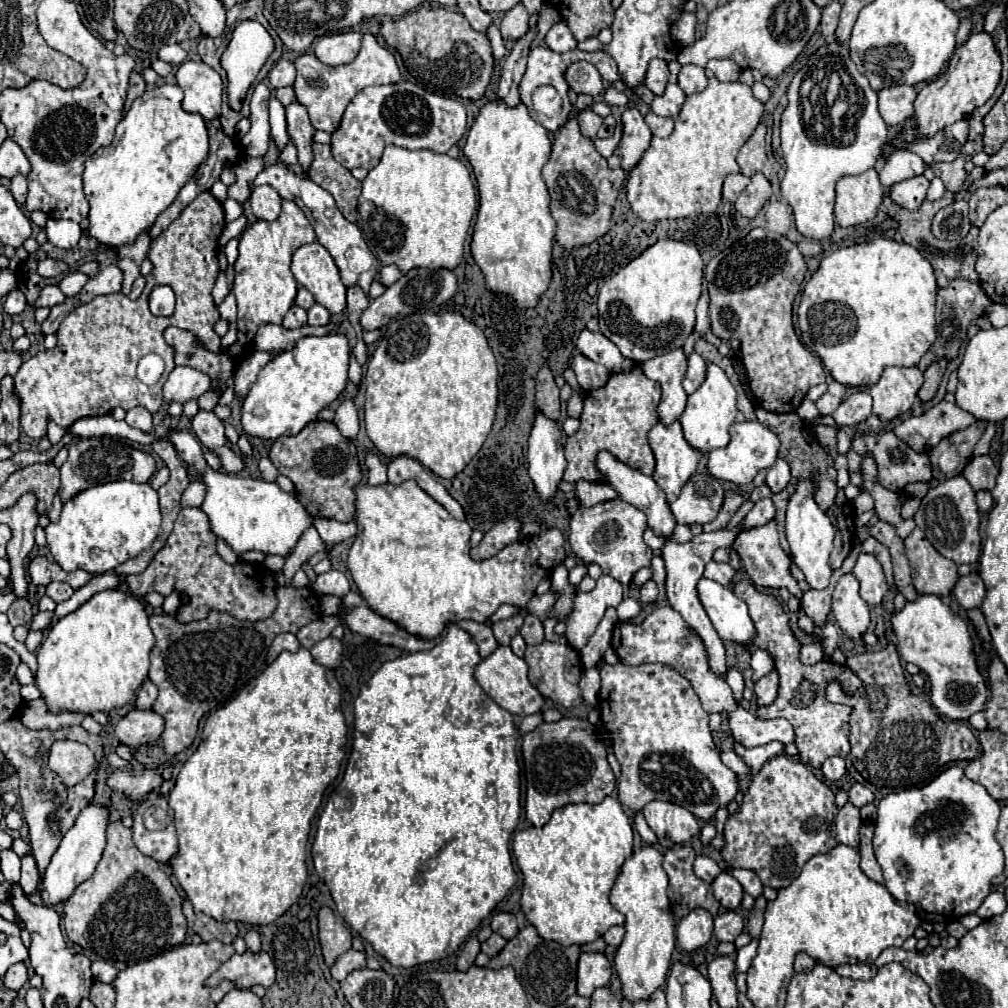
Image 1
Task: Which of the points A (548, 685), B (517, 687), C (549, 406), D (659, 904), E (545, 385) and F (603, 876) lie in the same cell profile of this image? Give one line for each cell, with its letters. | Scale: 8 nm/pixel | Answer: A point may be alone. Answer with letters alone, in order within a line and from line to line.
A
B
C E
D
F

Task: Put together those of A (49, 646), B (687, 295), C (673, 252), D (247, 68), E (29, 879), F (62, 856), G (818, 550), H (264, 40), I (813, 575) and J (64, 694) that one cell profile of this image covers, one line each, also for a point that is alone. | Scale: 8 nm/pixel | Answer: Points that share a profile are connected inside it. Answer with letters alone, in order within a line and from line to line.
A J
B C
D H
E
F
G I

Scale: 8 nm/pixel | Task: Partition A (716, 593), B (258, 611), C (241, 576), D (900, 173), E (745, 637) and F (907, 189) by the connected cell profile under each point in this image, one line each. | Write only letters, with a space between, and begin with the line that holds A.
A E
B C
D
F

